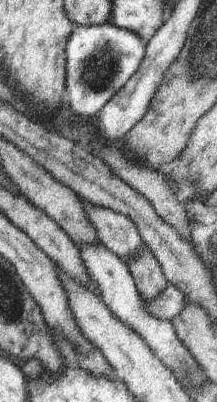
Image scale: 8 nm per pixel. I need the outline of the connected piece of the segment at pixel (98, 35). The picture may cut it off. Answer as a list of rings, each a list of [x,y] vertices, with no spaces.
[[[72,22],[66,53],[66,89],[64,98],[81,117],[93,117],[126,84],[139,67],[146,41],[132,31],[112,23],[100,26],[78,26]]]

